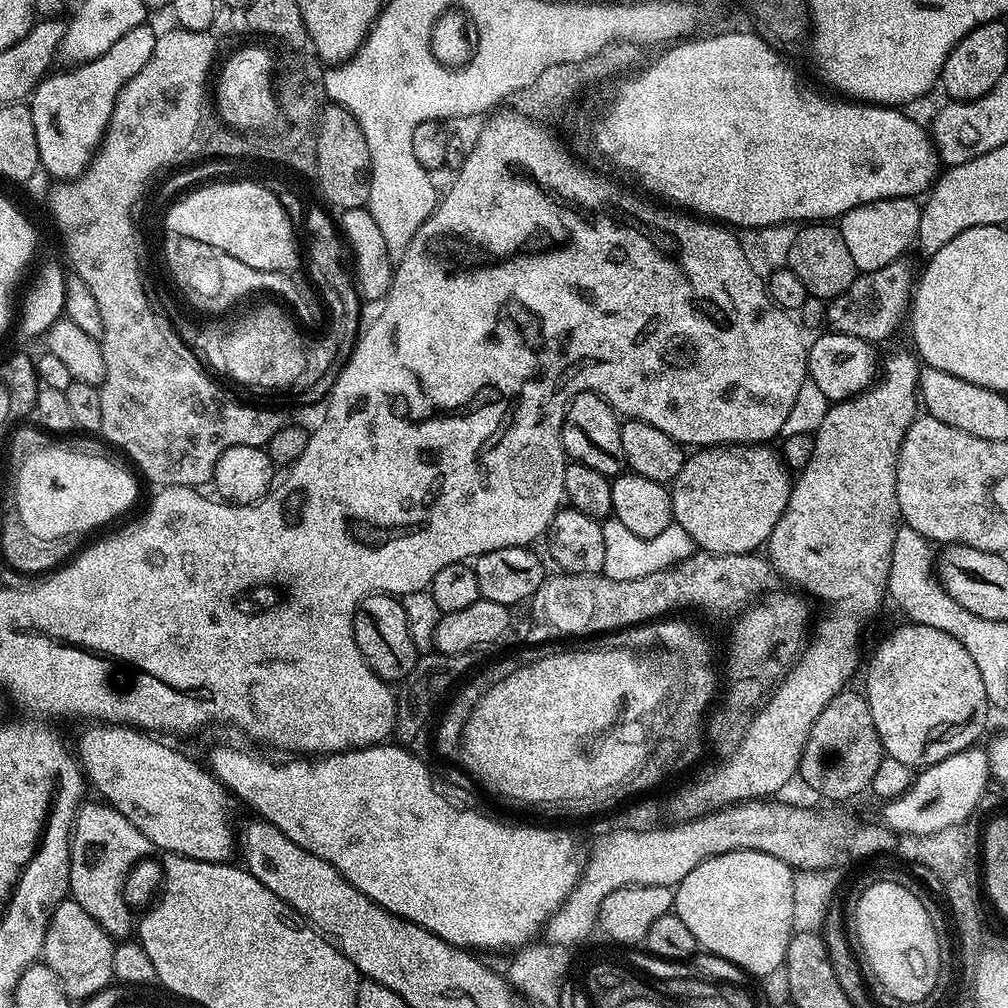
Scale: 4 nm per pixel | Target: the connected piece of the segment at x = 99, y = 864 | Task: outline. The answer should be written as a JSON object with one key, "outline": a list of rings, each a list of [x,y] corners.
{"outline":[[[85,803],[76,813],[68,853],[68,891],[71,899],[78,901],[82,910],[86,910],[86,914],[90,914],[90,918],[102,928],[106,935],[124,942],[131,937],[128,935],[131,932],[133,935],[134,932],[134,916],[132,920],[134,912],[123,896],[124,883],[127,882],[131,869],[140,861],[149,859],[153,855],[154,849],[146,838],[146,834],[142,834],[142,830],[138,830],[138,826],[134,826],[134,822],[130,822],[122,814],[118,814],[118,810],[107,803],[99,803]]]}

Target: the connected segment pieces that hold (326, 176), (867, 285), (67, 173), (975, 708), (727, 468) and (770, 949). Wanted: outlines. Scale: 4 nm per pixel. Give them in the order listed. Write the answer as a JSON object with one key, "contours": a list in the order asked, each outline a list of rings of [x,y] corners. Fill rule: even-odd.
{"contours":[[[[325,103],[320,120],[324,123],[324,130],[320,136],[318,147],[318,168],[315,172],[315,179],[320,179],[320,192],[336,207],[336,210],[346,208],[363,208],[367,205],[370,194],[370,182],[372,174],[370,168],[370,146],[366,146],[366,134],[362,134],[362,126],[341,104]]],[[[901,258],[882,266],[878,270],[860,272],[850,282],[850,290],[842,290],[834,299],[827,301],[826,304],[826,324],[831,331],[850,334],[854,338],[862,338],[869,342],[876,340],[888,340],[900,328],[900,323],[905,323],[906,317],[910,312],[910,305],[914,295],[914,272],[907,264],[907,259]]],[[[145,22],[134,26],[123,34],[118,42],[104,54],[85,64],[79,64],[70,71],[62,72],[58,76],[49,74],[36,86],[35,92],[30,97],[30,107],[34,118],[34,134],[38,138],[38,150],[40,151],[40,167],[46,173],[56,176],[60,180],[75,178],[87,167],[92,160],[96,149],[108,127],[108,119],[112,116],[113,106],[124,84],[150,62],[150,54],[154,54],[154,42],[158,35],[157,29],[151,28],[151,23]]],[[[911,622],[901,625],[877,646],[872,665],[868,668],[866,695],[886,755],[898,759],[911,770],[923,770],[956,752],[973,747],[984,732],[990,705],[986,698],[986,686],[982,686],[982,674],[978,674],[974,658],[966,654],[959,642],[942,630],[934,630],[934,626]]],[[[764,444],[704,446],[685,459],[670,485],[672,519],[690,534],[697,549],[717,556],[755,553],[767,545],[794,483],[781,453],[768,448]]],[[[731,852],[710,858],[674,888],[674,911],[682,922],[694,933],[697,945],[705,953],[729,960],[737,969],[749,972],[752,976],[765,978],[774,971],[783,969],[784,959],[788,953],[788,944],[792,941],[794,931],[791,924],[791,890],[793,869],[783,864],[778,858],[761,852]]]]}

